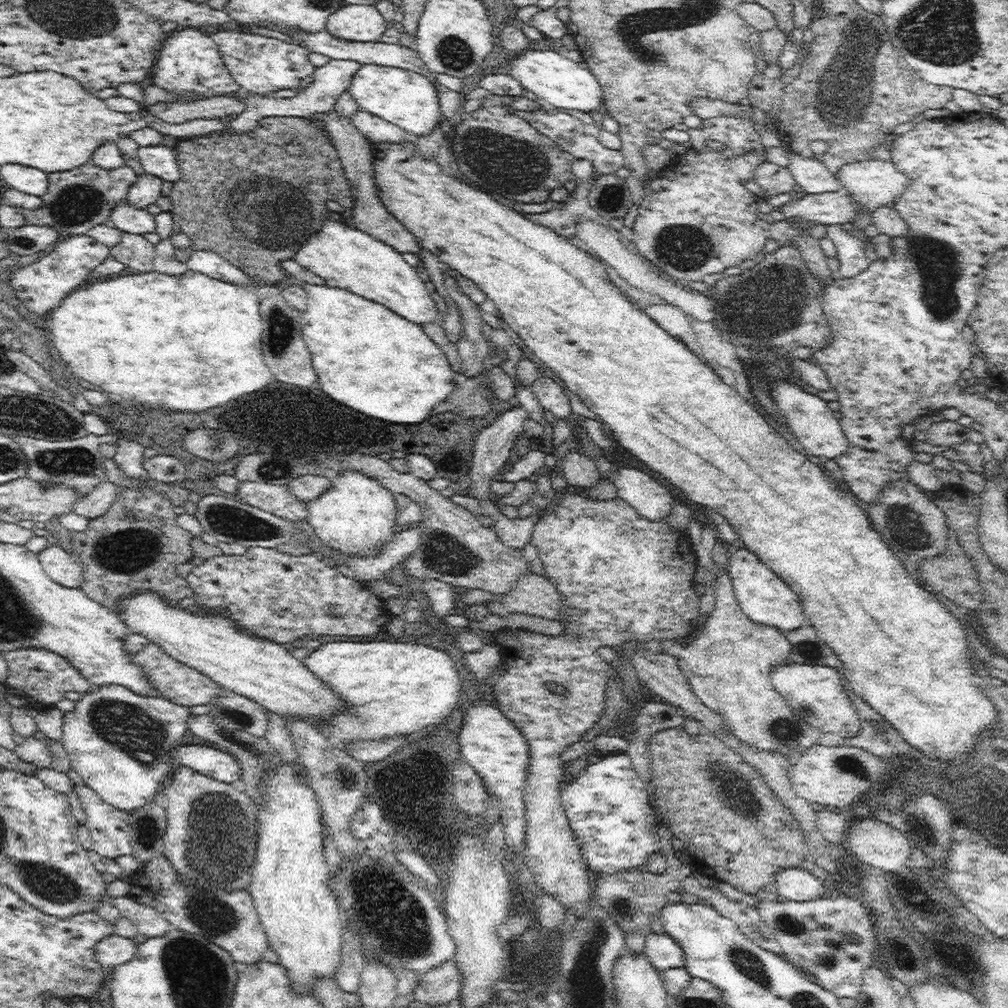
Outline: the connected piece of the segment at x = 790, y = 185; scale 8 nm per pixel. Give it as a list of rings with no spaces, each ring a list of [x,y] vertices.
[[[764,161],[754,169],[753,180],[757,182],[769,196],[792,192],[796,181],[786,167]]]

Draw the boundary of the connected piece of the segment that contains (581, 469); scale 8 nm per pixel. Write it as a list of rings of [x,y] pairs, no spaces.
[[[580,449],[569,452],[563,462],[561,470],[566,477],[567,484],[572,484],[578,490],[584,488],[586,492],[601,479],[600,469],[596,466],[594,459]]]

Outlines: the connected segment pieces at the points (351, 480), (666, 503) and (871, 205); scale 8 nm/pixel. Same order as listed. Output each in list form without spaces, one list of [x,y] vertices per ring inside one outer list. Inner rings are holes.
[[[345,470],[336,475],[328,490],[307,503],[307,512],[307,522],[314,528],[320,544],[336,549],[344,556],[375,557],[391,539],[393,528],[397,524],[397,504],[391,490],[384,488],[376,479],[352,470]]]
[[[621,467],[616,470],[613,483],[617,496],[630,503],[642,517],[652,521],[666,520],[674,496],[658,479],[638,468]]]
[[[866,159],[842,165],[837,174],[841,190],[846,190],[860,209],[874,212],[893,202],[908,186],[908,177],[896,170],[892,161]]]

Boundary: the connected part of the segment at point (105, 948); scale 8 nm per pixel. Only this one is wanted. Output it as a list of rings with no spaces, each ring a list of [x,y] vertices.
[[[111,934],[96,943],[96,960],[105,974],[106,982],[110,982],[114,968],[128,962],[136,954],[138,944],[134,939]]]

